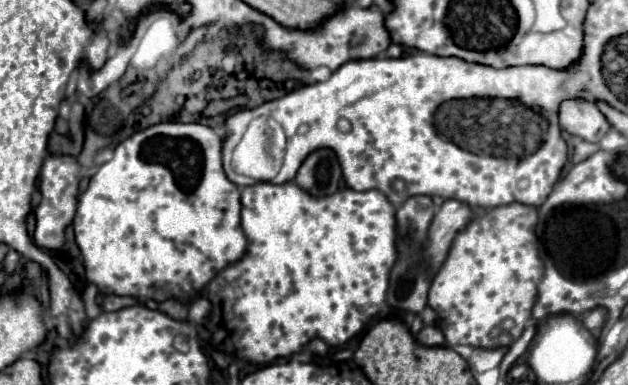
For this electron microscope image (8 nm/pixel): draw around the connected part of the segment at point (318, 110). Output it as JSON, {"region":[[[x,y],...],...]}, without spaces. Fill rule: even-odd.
{"region":[[[414,53],[414,55],[406,55],[406,57],[400,57],[400,59],[380,59],[380,57],[374,57],[374,59],[358,59],[358,61],[348,61],[346,65],[342,65],[340,69],[334,71],[334,75],[330,75],[328,81],[324,83],[314,83],[314,85],[308,85],[308,87],[302,87],[302,89],[296,89],[280,99],[274,99],[274,101],[268,101],[268,103],[262,103],[260,107],[254,107],[254,109],[242,109],[234,115],[228,115],[222,123],[222,129],[224,129],[224,135],[222,135],[222,163],[224,163],[224,173],[226,177],[232,181],[232,183],[244,183],[246,185],[246,177],[236,177],[234,171],[230,169],[230,157],[232,157],[232,149],[234,145],[240,141],[240,135],[244,133],[246,125],[256,117],[256,115],[270,115],[272,119],[276,119],[284,131],[286,131],[286,137],[288,137],[288,149],[286,149],[286,169],[280,171],[280,175],[274,179],[274,183],[286,183],[286,181],[292,181],[296,177],[296,171],[300,169],[300,165],[306,161],[306,157],[316,151],[316,149],[332,149],[340,161],[340,167],[342,167],[342,177],[346,181],[346,185],[354,191],[370,191],[370,189],[378,189],[382,191],[388,201],[394,205],[394,207],[400,207],[408,197],[414,197],[414,195],[440,195],[442,199],[458,199],[458,201],[466,201],[470,205],[480,205],[480,207],[498,207],[498,205],[508,205],[508,203],[522,203],[522,205],[530,205],[530,207],[540,207],[544,203],[544,199],[548,197],[548,193],[552,191],[554,183],[558,181],[560,173],[562,173],[562,167],[566,163],[566,141],[562,139],[560,135],[560,125],[558,125],[558,105],[564,101],[564,99],[577,98],[572,97],[570,91],[564,91],[564,81],[568,77],[564,77],[568,71],[556,71],[556,69],[546,69],[544,65],[522,65],[522,67],[504,67],[504,69],[494,69],[490,65],[482,65],[482,63],[468,63],[460,57],[438,57],[438,55],[430,55],[430,53]],[[474,97],[496,97],[496,99],[516,99],[516,101],[522,101],[524,105],[528,105],[530,109],[534,109],[536,113],[542,113],[548,121],[548,137],[544,139],[544,143],[530,155],[530,157],[520,157],[520,159],[508,159],[508,157],[486,157],[486,155],[474,155],[466,149],[460,149],[458,145],[454,145],[452,141],[446,141],[434,127],[434,113],[438,111],[438,107],[446,101],[454,101],[454,99],[474,99]],[[340,119],[346,119],[350,123],[350,131],[340,131],[338,129],[338,121]]]}

